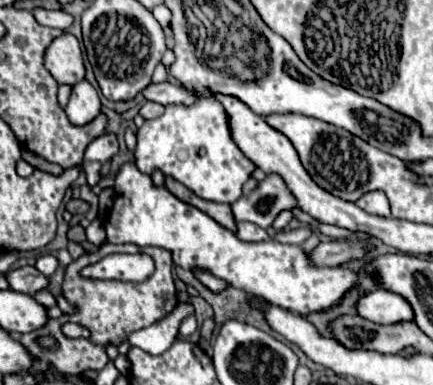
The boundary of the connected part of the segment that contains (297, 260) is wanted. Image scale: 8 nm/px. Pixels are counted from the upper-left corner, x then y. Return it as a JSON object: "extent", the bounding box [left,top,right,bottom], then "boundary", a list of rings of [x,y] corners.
{"extent":[104,162,376,314],"boundary":[[[134,162],[120,166],[114,180],[114,204],[104,222],[110,244],[160,246],[172,252],[174,264],[184,270],[204,270],[226,284],[246,290],[252,296],[272,298],[274,306],[306,314],[336,304],[342,294],[358,280],[362,286],[376,286],[372,278],[360,278],[352,270],[316,268],[308,262],[306,252],[294,244],[242,242],[230,230],[214,222],[202,210],[178,200],[164,186],[156,186],[148,174],[142,174]]]}

